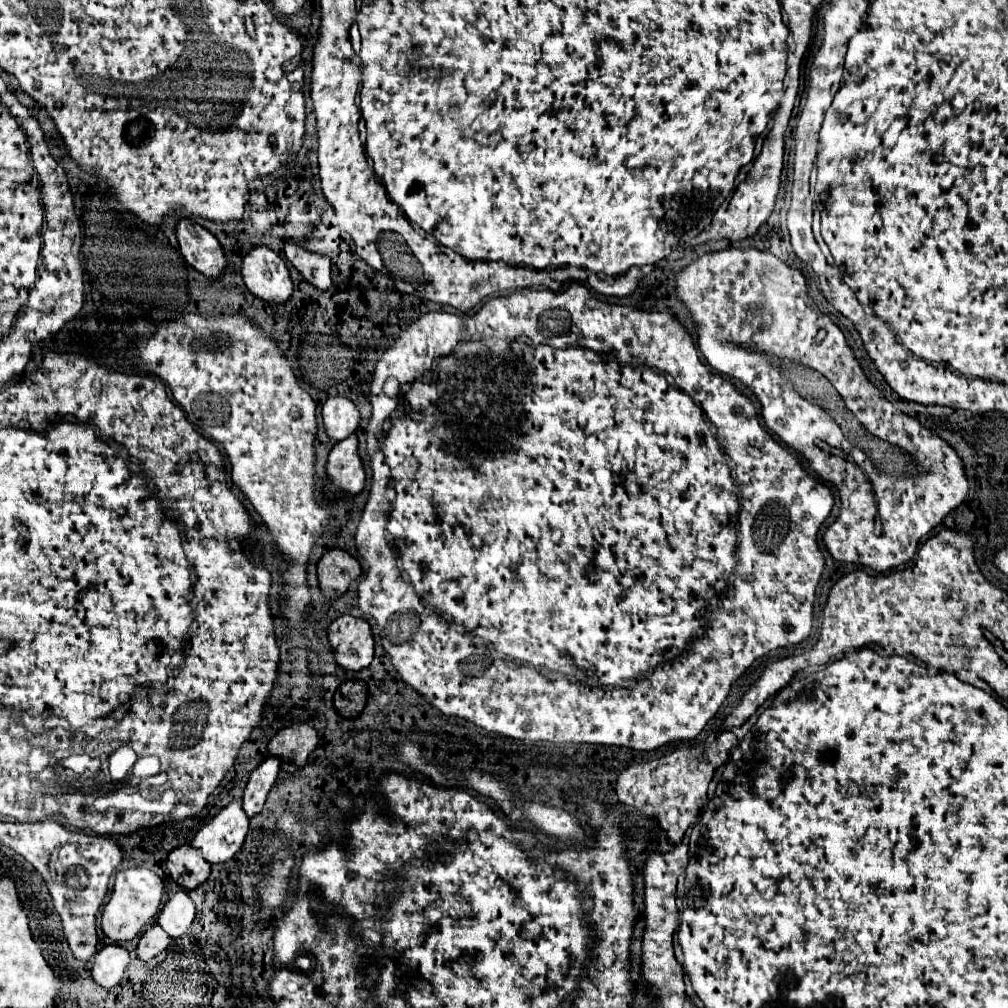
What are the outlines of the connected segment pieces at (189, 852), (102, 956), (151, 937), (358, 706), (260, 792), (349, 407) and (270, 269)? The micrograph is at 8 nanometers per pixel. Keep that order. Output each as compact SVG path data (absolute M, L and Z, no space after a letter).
M182 845L174 849L168 855L166 867L170 871L170 877L188 891L202 885L210 875L210 867L208 863L204 863L204 857L200 855L200 851L196 851L190 845Z
M106 945L96 953L92 967L90 967L90 977L100 985L100 987L114 987L120 983L124 977L124 971L128 969L130 963L130 953L120 947L120 945Z
M148 925L144 931L142 931L142 937L138 941L138 947L136 947L136 957L140 961L150 961L152 957L160 955L162 951L166 951L170 947L172 939L168 935L164 935L164 931L160 931L160 927L156 925Z
M344 681L334 693L334 709L344 719L356 719L366 705L366 685L362 681Z
M268 757L252 771L250 781L244 789L244 797L242 797L242 809L248 817L254 817L262 811L266 795L270 787L274 785L278 771L280 771L280 763L276 757Z
M330 397L322 405L322 427L330 441L342 441L358 429L360 413L346 397Z
M256 247L244 257L242 277L248 291L266 305L286 303L294 289L286 263L268 247Z

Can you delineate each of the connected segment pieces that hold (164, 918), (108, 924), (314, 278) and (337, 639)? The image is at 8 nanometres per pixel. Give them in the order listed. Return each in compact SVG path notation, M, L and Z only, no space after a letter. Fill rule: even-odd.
M178 891L168 899L168 903L158 913L156 925L160 925L172 939L176 939L192 925L194 917L196 909L192 899L188 897L186 891Z
M138 867L138 869L128 869L120 871L114 879L112 893L108 897L108 903L102 909L102 919L100 927L102 933L112 941L112 943L122 943L134 939L140 929L156 917L160 911L160 901L162 901L162 891L164 891L164 881L158 877L154 871Z
M286 245L284 253L286 253L286 259L298 269L298 273L306 283L314 285L318 291L330 289L332 285L330 259L326 255L306 251L300 245Z
M350 615L334 619L328 627L328 641L334 663L344 671L360 671L372 663L374 639L364 619L354 619Z

